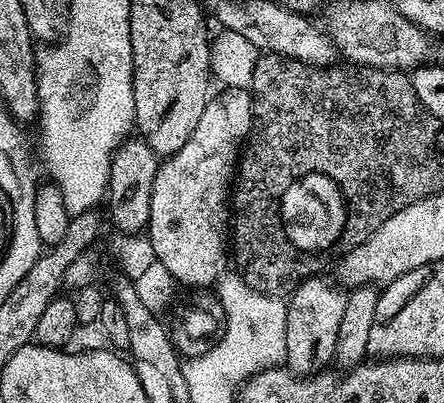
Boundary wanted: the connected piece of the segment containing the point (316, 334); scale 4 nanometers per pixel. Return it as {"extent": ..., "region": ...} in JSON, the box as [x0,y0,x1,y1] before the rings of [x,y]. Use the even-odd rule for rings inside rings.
{"extent":[285,277,347,377],"region":[[[323,277],[305,279],[286,300],[285,349],[287,350],[287,361],[285,367],[294,375],[300,377],[318,375],[326,372],[332,366],[334,346],[337,345],[337,329],[340,328],[341,315],[345,310],[347,299],[347,295],[334,282],[332,283],[326,283]]]}

